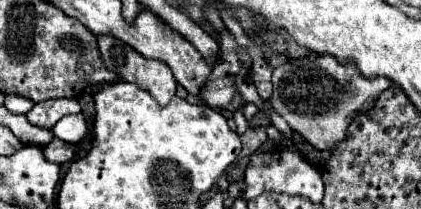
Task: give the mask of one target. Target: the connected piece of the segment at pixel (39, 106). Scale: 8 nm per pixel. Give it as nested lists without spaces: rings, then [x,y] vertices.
[[[55,98],[55,100],[37,102],[27,112],[27,120],[35,126],[41,126],[41,128],[53,128],[57,124],[57,120],[61,120],[63,116],[73,114],[73,112],[81,112],[81,106],[77,100]]]

